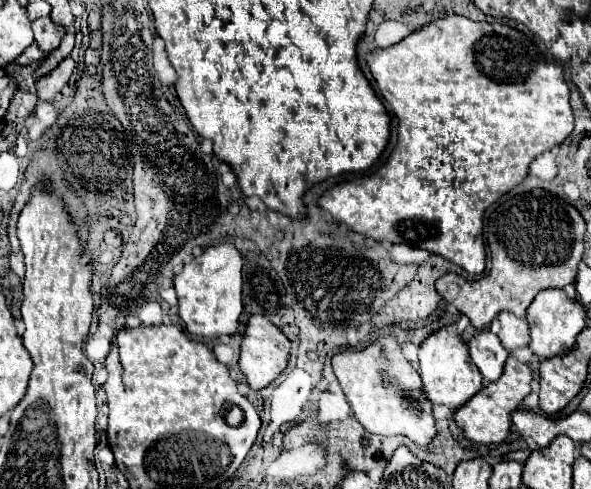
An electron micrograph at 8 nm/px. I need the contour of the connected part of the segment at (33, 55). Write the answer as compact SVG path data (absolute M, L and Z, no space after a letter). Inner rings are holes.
M33 43L33 45L29 45L29 47L21 53L21 57L17 59L17 63L19 63L19 65L29 65L31 61L39 61L41 57L43 57L43 53L41 53L41 51L35 47L35 43Z

